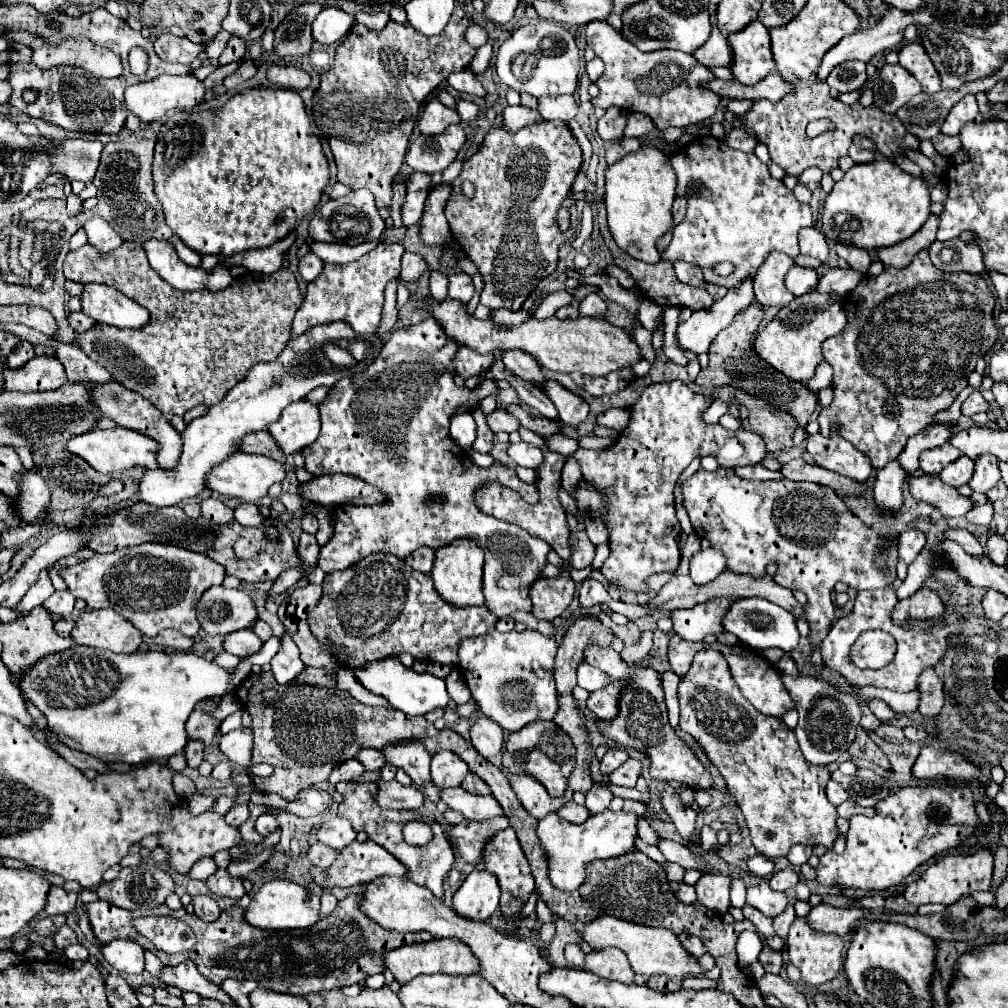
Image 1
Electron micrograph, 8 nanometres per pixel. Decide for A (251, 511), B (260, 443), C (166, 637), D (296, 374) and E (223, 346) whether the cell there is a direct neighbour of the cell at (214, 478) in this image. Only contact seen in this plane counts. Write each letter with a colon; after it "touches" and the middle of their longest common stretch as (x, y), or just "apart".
A: touches (250, 501)
B: touches (262, 455)
C: apart
D: touches (218, 464)
E: apart

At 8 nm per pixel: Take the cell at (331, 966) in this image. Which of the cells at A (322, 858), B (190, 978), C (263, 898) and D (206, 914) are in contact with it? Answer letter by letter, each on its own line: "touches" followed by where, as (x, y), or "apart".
A: apart
B: touches (196, 967)
C: touches (273, 929)
D: touches (207, 921)

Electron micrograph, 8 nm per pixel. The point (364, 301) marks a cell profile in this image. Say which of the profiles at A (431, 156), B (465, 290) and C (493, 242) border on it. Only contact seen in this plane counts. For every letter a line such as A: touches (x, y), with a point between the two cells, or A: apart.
A: apart
B: apart
C: apart

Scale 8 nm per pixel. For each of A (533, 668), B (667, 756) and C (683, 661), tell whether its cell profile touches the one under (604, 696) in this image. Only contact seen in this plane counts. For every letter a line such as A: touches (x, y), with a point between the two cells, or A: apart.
A: apart
B: touches (618, 705)
C: apart

